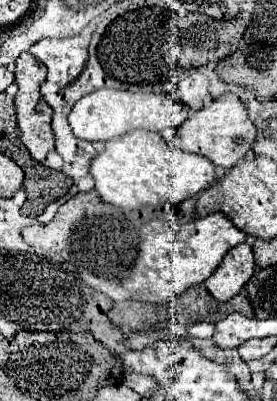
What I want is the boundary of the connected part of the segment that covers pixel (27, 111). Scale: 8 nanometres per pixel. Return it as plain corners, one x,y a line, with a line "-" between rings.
24,52
20,54
20,58
16,60
16,84
18,84
18,94
16,94
16,114
18,114
18,128
22,132
20,140
22,144
28,148
28,152
38,160
44,162
48,152
54,150
54,134
50,128
50,120
52,120
52,110
50,106
44,102
44,98
40,96
40,86
46,80
46,66
42,66
42,62
38,62
32,54

